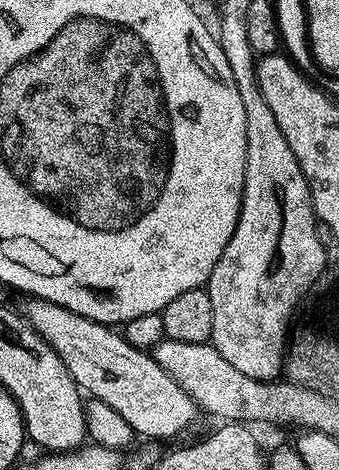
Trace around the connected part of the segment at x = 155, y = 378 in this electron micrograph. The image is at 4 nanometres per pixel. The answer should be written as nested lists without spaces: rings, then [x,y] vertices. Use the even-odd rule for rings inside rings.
[[[29,297],[24,301],[23,318],[39,337],[43,337],[43,341],[47,341],[47,345],[51,345],[51,349],[55,349],[82,392],[103,401],[103,405],[111,405],[111,409],[131,425],[134,436],[162,441],[173,439],[196,425],[199,408],[195,401],[191,401],[191,397],[175,385],[172,377],[159,369],[149,351],[132,347],[120,330],[91,321],[79,313],[71,313],[71,309],[46,299]]]

